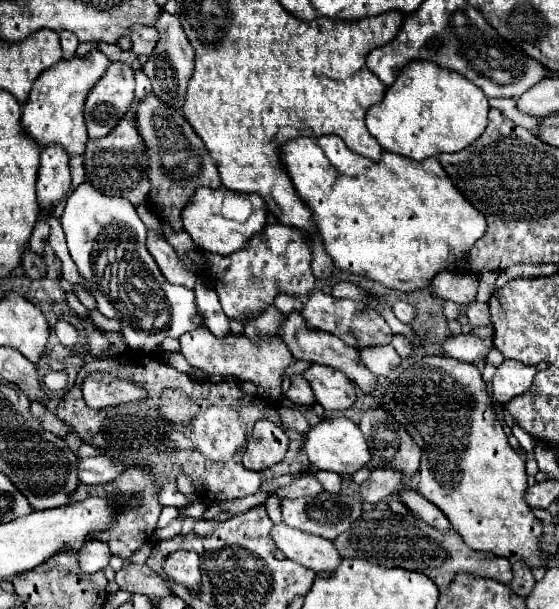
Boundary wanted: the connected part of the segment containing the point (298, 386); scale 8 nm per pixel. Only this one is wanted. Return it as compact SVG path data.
M295 374L289 380L291 380L291 386L285 392L287 400L293 404L299 404L299 406L313 406L315 396L313 396L313 390L309 388L309 382L301 374Z

